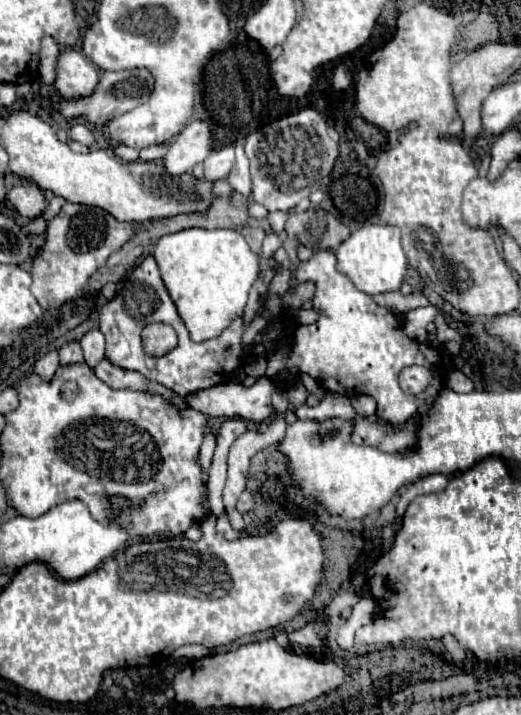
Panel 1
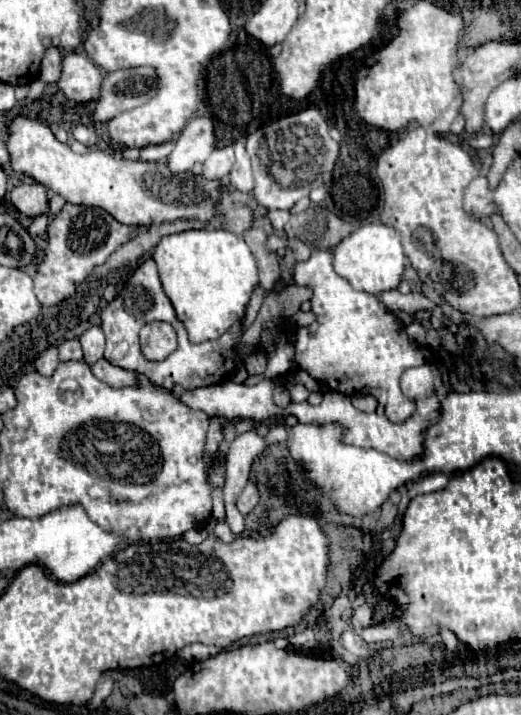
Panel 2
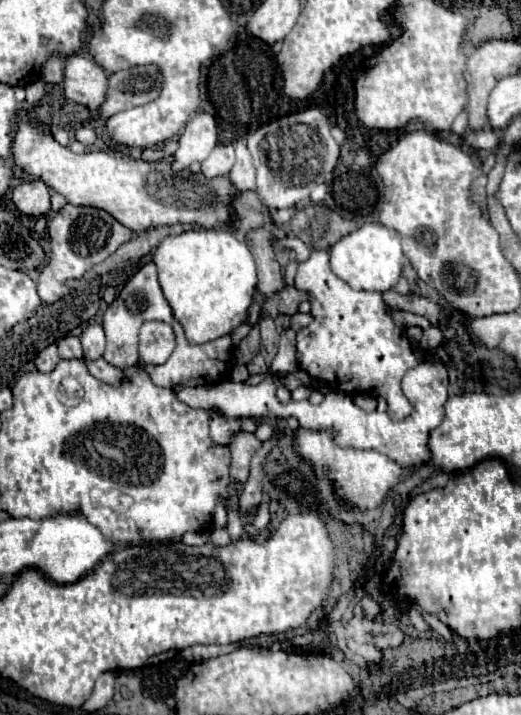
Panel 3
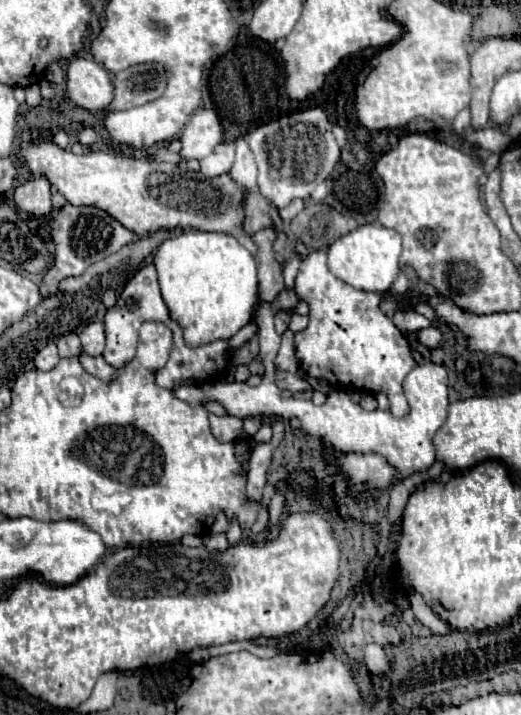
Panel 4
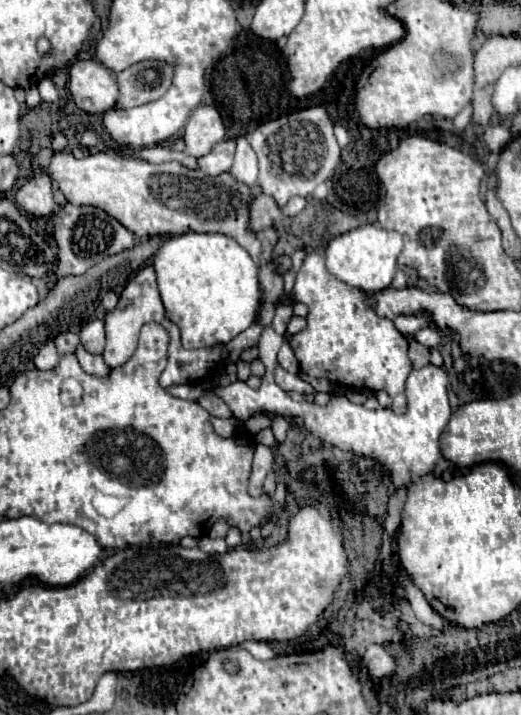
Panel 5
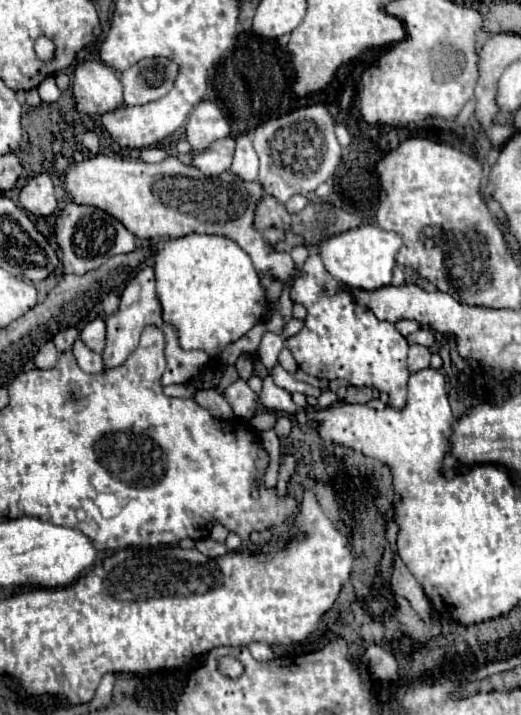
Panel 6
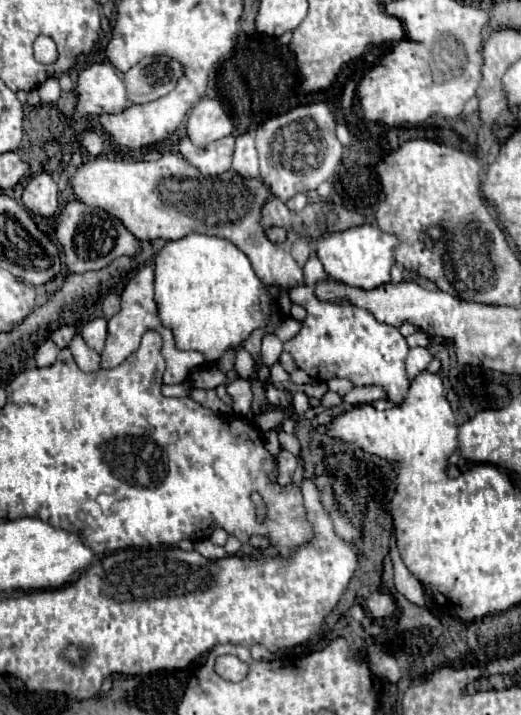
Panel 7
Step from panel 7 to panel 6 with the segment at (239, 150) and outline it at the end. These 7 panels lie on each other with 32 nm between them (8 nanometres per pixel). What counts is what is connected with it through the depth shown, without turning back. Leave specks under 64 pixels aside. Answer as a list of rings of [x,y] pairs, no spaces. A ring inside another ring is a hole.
[[[248,134],[236,138],[236,152],[230,170],[246,182],[258,180],[258,156],[252,146],[252,138]]]

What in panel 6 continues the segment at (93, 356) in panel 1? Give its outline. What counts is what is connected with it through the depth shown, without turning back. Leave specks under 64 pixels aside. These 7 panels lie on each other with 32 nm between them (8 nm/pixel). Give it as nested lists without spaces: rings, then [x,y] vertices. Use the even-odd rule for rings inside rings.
[[[96,318],[92,322],[88,322],[82,332],[80,338],[84,340],[84,344],[94,350],[94,352],[102,352],[104,350],[104,338],[106,338],[106,322],[102,318]]]

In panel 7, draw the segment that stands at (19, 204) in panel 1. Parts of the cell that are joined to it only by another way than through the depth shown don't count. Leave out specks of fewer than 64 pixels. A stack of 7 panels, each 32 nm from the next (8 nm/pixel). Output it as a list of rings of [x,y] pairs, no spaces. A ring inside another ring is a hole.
[[[46,172],[32,176],[24,188],[22,204],[38,216],[54,216],[58,210],[58,184]]]

